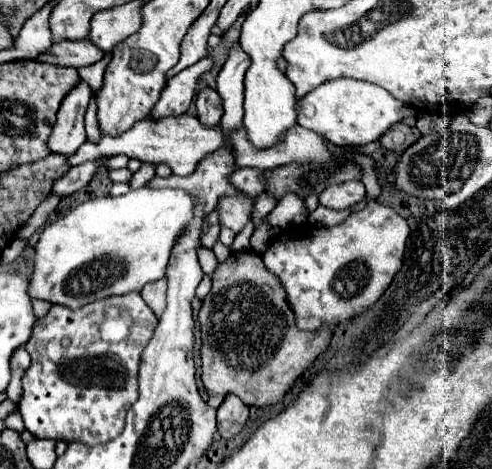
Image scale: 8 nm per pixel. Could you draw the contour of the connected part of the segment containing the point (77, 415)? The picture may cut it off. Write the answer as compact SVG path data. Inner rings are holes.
M139 293L99 299L95 303L87 303L79 309L69 309L61 305L53 305L49 313L37 319L33 327L33 337L25 345L31 355L31 367L23 375L23 395L17 403L17 409L25 421L25 429L33 433L37 439L53 439L53 441L79 441L85 445L99 445L115 439L125 427L125 415L133 401L137 401L137 369L139 357L149 343L153 329L157 327L155 313L145 305ZM109 307L119 307L131 315L133 325L131 333L125 341L117 345L109 345L99 337L99 323L105 317Z

